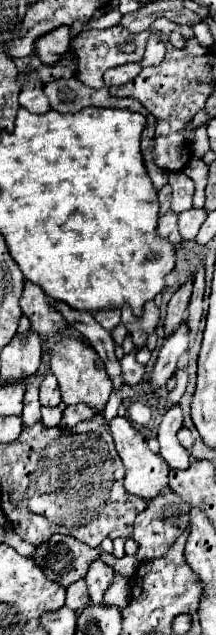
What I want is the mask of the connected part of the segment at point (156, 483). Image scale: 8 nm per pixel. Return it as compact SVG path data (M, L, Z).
M116 416L110 420L110 430L112 430L112 436L114 436L114 444L116 444L116 450L124 462L124 468L126 468L126 480L124 480L124 488L130 492L130 494L136 494L140 498L144 498L146 502L150 502L152 498L156 498L162 488L168 486L168 466L166 462L162 462L162 456L154 454L150 448L148 448L148 442L146 442L146 436L140 432L140 428L130 422L128 418L122 418L122 416Z

